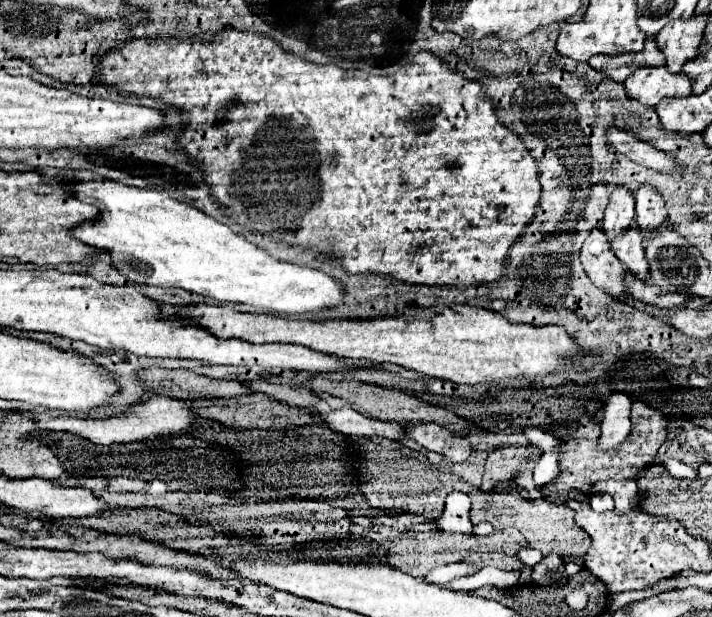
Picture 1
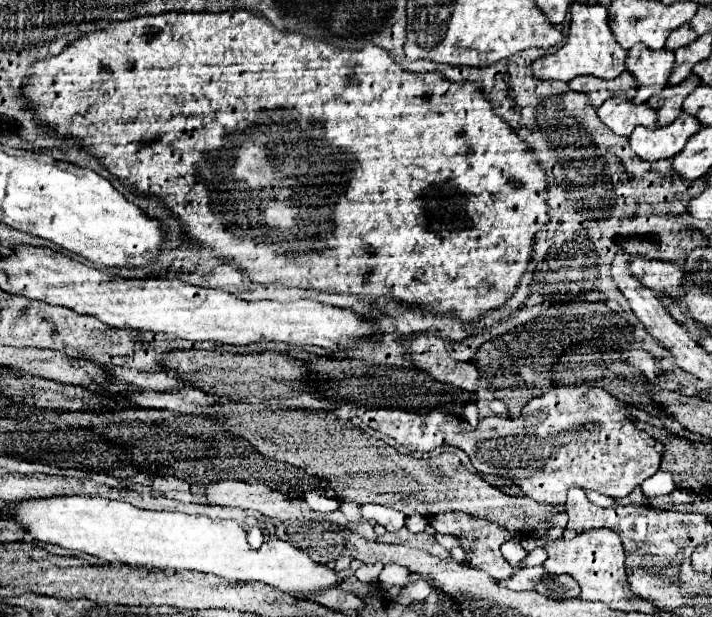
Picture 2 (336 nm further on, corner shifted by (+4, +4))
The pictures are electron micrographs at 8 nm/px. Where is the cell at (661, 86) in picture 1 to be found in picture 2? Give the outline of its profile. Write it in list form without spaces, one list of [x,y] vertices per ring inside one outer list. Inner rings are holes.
[[[619,93],[601,105],[597,109],[597,115],[613,133],[629,137],[637,125],[657,127],[659,113],[651,109],[647,103],[637,105],[633,103],[633,99]]]

